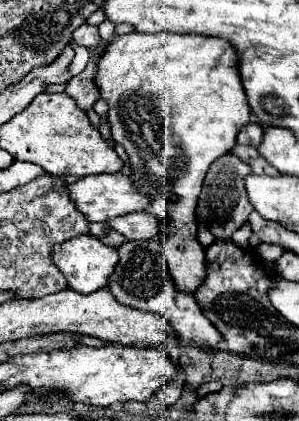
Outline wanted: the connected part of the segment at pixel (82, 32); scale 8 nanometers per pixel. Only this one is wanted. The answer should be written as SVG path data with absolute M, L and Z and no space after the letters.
M81 25L75 33L73 33L73 39L79 43L79 45L85 45L87 49L91 49L91 47L95 47L99 41L101 41L101 37L99 37L99 31L97 31L97 27L93 27L93 25Z

